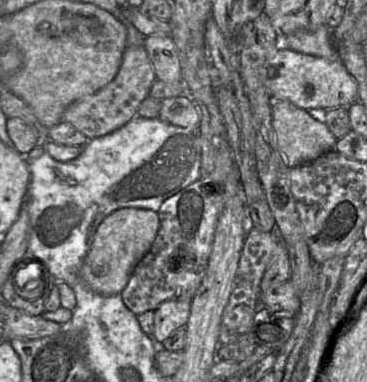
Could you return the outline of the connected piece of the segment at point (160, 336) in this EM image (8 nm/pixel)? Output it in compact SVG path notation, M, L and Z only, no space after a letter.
M167 300L162 302L154 311L152 338L158 350L169 335L177 328L185 326L190 313L191 301Z

